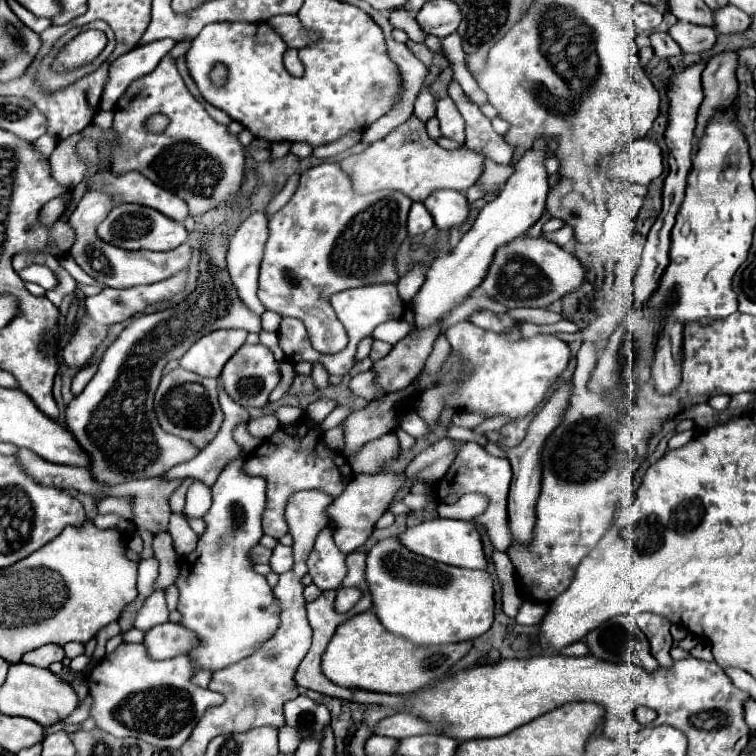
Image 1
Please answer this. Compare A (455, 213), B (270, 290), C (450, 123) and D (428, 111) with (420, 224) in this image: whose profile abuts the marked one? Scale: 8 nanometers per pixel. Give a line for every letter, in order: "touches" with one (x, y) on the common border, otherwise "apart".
A: touches (429, 213)
B: touches (407, 219)
C: apart
D: apart

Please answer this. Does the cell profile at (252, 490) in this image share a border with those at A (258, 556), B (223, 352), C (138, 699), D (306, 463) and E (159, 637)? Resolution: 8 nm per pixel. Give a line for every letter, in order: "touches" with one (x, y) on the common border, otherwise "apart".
A: touches (248, 554)
B: apart
C: touches (192, 661)
D: touches (264, 494)
E: touches (192, 633)

